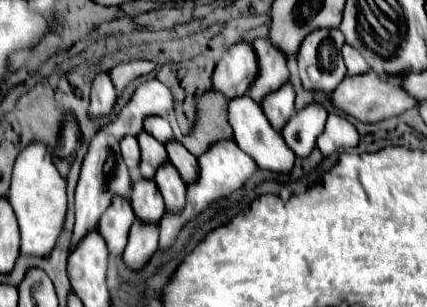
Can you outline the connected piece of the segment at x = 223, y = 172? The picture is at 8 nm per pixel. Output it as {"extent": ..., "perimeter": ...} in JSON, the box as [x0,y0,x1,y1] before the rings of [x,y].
{"extent":[158,142,258,252],"perimeter":[[[218,142],[218,146],[212,146],[208,152],[204,152],[198,158],[198,164],[200,164],[200,176],[198,176],[196,184],[186,190],[186,208],[184,208],[184,212],[178,214],[176,218],[164,214],[162,224],[158,224],[160,226],[160,252],[166,252],[166,250],[172,248],[172,244],[176,242],[176,238],[182,232],[184,224],[188,224],[192,218],[196,218],[206,208],[210,208],[216,200],[228,198],[234,190],[240,190],[254,176],[256,168],[258,168],[256,162],[250,156],[246,156],[234,142]]]}

